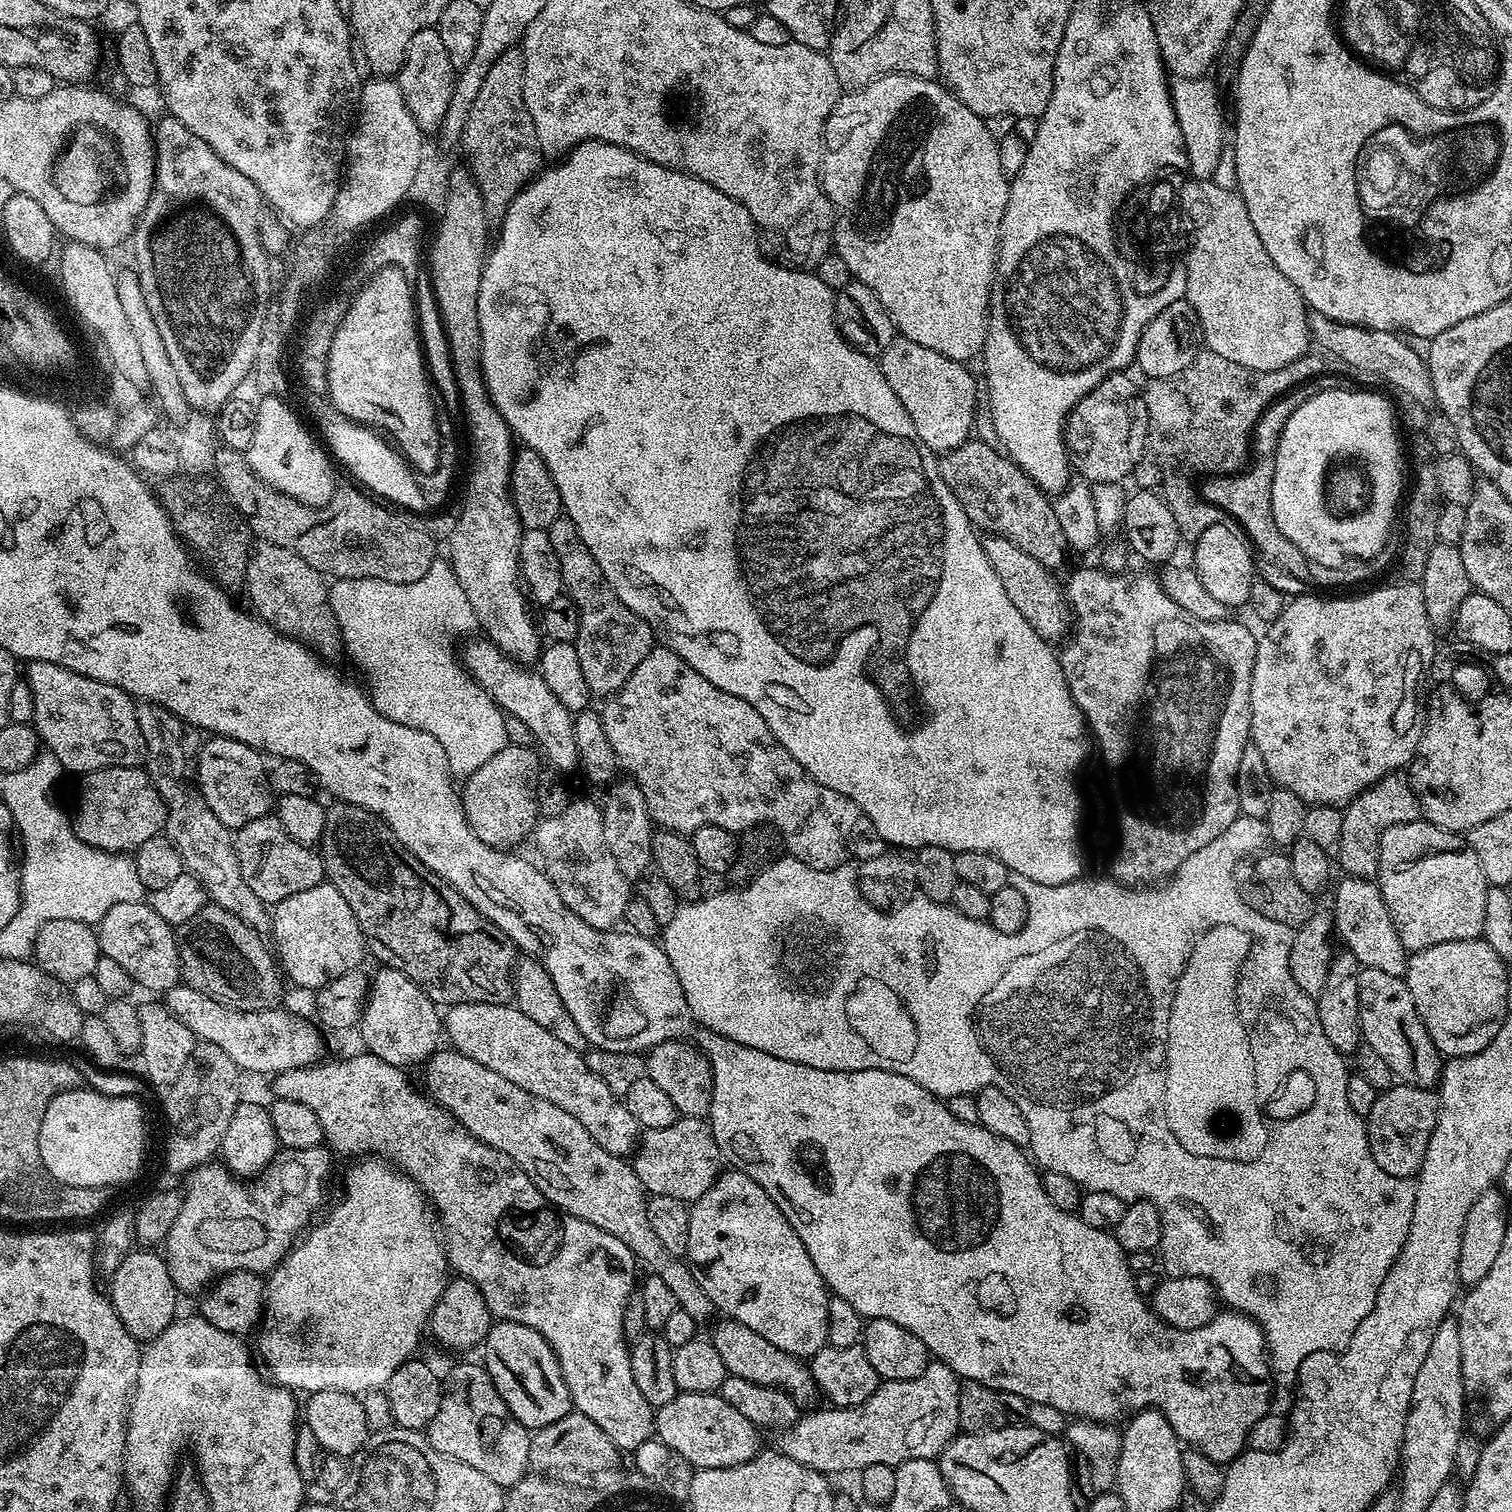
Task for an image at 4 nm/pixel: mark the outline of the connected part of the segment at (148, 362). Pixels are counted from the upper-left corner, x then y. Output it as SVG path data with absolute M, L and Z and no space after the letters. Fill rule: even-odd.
M117 271L115 273L119 301L122 302L123 312L130 321L131 329L135 333L135 340L139 343L142 350L143 363L146 365L147 383L152 383L152 392L158 401L163 419L167 422L184 424L187 420L187 409L191 404L182 390L182 382L178 378L178 373L170 362L170 354L166 354L166 346L162 342L162 334L158 334L158 326L154 323L154 314L150 314L150 306L146 306L146 294L142 294L142 282L135 271Z

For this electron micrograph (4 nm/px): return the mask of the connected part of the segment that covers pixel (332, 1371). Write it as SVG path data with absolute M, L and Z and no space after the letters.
M360 1158L353 1164L356 1165L344 1176L344 1197L332 1209L329 1207L297 1239L287 1256L272 1269L266 1280L266 1311L262 1317L262 1327L259 1329L261 1332L258 1356L262 1364L264 1359L263 1367L266 1372L268 1367L267 1375L272 1384L296 1394L311 1394L318 1390L342 1390L351 1396L360 1396L365 1392L387 1389L394 1372L417 1355L416 1347L419 1346L424 1332L426 1336L432 1312L443 1298L450 1279L448 1254L441 1229L438 1227L438 1216L428 1197L424 1195L424 1189L419 1188L405 1172L383 1158Z

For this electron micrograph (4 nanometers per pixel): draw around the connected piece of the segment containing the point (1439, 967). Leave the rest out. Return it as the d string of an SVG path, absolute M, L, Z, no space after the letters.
M1483 938L1479 940L1459 940L1458 942L1442 942L1438 946L1430 946L1421 952L1411 953L1408 957L1407 982L1410 998L1414 998L1414 1006L1426 1026L1426 1034L1434 1042L1434 1046L1444 1058L1469 1056L1478 1054L1494 1042L1506 1014L1510 1010L1508 1004L1508 968L1509 965Z

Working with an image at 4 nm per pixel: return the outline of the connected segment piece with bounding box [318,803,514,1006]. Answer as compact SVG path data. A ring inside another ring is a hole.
M346 803L342 815L344 822L336 822L334 828L325 831L328 844L319 844L318 850L326 850L323 858L327 883L335 886L338 894L346 898L346 906L354 910L354 918L364 935L367 951L371 955L373 952L380 959L381 965L396 968L409 976L437 1005L508 1004L513 999L514 958L506 958L506 952L500 946L482 936L466 936L458 942L442 936L446 930L446 910L442 902L392 854L392 832L386 832L384 821L362 806L346 810Z

